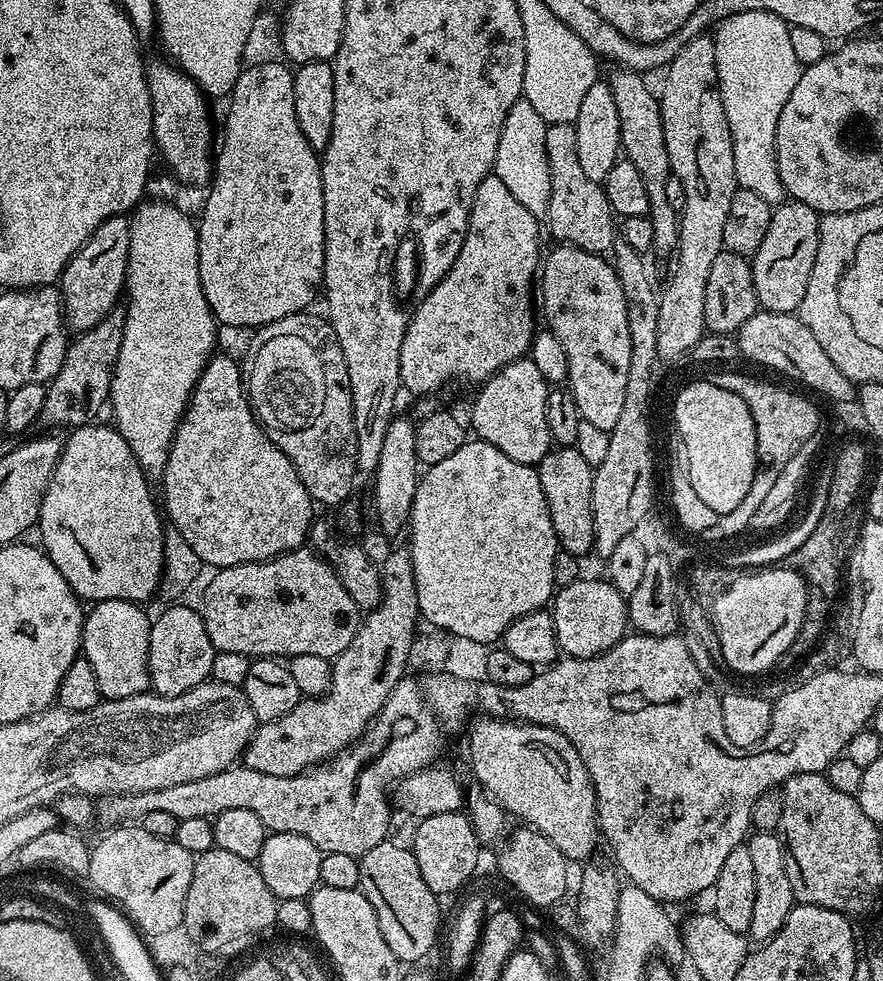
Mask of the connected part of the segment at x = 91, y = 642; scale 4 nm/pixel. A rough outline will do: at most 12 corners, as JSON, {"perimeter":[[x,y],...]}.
{"perimeter":[[135,600],[87,609],[82,656],[104,700],[149,691],[152,620]]}

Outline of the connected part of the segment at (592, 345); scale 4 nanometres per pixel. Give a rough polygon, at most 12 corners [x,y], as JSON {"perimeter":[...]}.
{"perimeter":[[563,242],[538,296],[580,418],[611,432],[630,322],[601,253]]}

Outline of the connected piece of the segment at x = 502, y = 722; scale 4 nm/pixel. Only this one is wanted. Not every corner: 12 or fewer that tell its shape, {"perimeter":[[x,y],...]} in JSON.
{"perimeter":[[471,721],[475,783],[569,861],[596,791],[556,728]]}

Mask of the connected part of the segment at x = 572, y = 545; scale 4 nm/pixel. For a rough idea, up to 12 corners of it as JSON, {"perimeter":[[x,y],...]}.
{"perimeter":[[575,446],[541,458],[557,545],[593,551],[593,469]]}

